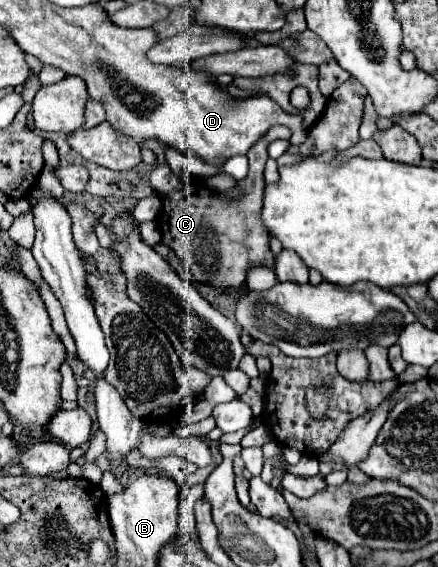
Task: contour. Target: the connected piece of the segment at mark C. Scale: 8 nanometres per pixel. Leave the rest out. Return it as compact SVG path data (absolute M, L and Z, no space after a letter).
M272 127L268 135L264 135L264 139L260 139L248 151L250 171L246 179L238 181L238 187L244 191L240 201L230 201L216 191L208 193L208 197L188 197L184 187L170 195L162 195L162 215L156 219L162 233L162 243L176 251L176 255L190 269L194 281L204 281L214 287L240 287L246 281L250 267L274 267L274 255L268 245L268 231L260 219L266 187L262 173L268 161L268 143L274 139L288 139L290 135L292 131L288 127Z

